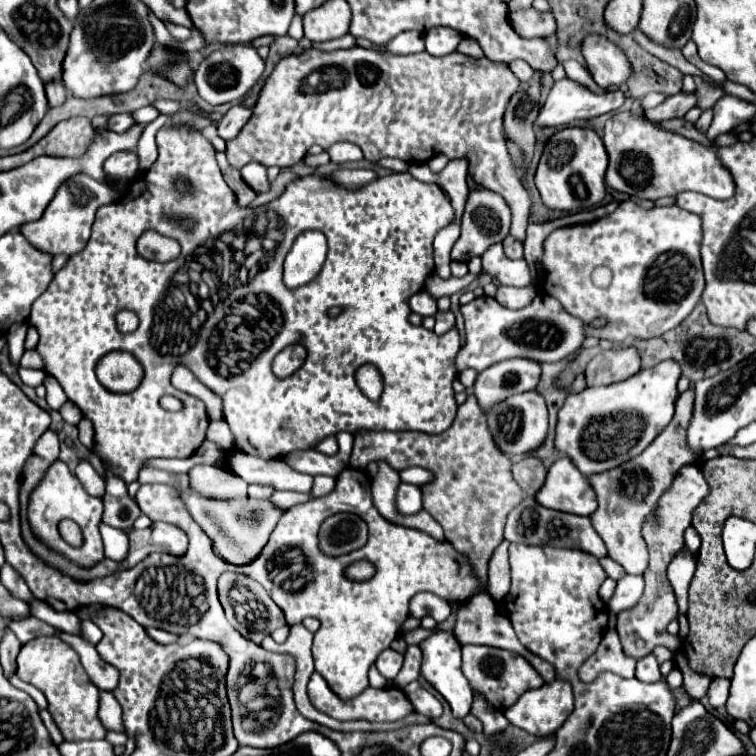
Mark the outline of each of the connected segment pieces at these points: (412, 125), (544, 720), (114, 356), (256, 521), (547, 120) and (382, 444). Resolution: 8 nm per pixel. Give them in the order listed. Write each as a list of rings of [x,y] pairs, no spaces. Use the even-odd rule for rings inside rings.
[[[355,46],[355,48],[349,48],[349,50],[335,50],[335,52],[321,52],[321,50],[315,50],[315,48],[309,48],[309,50],[303,50],[301,54],[289,54],[287,58],[283,58],[273,74],[267,78],[263,90],[261,90],[261,96],[253,108],[253,116],[251,120],[243,126],[243,130],[237,134],[237,138],[229,140],[227,142],[227,160],[231,166],[235,168],[243,168],[245,164],[249,162],[261,162],[265,166],[293,166],[297,164],[305,152],[313,146],[313,144],[319,144],[323,150],[331,148],[335,142],[353,142],[357,144],[365,158],[369,162],[379,162],[383,158],[401,158],[405,160],[407,164],[425,164],[431,156],[437,156],[437,154],[445,154],[447,158],[461,158],[461,156],[467,156],[469,158],[469,172],[473,174],[475,182],[483,188],[489,188],[489,180],[493,184],[497,184],[497,194],[501,194],[503,198],[511,198],[509,208],[511,208],[511,214],[513,214],[513,224],[511,224],[511,234],[519,240],[525,240],[525,228],[527,228],[527,220],[529,220],[529,206],[531,206],[531,200],[529,200],[529,194],[527,190],[521,186],[519,182],[519,176],[517,176],[517,170],[509,158],[509,152],[507,152],[507,146],[505,146],[505,138],[503,138],[503,112],[505,112],[505,106],[509,102],[509,98],[519,90],[519,80],[517,76],[513,76],[511,68],[505,64],[505,62],[493,62],[489,58],[471,58],[467,54],[461,54],[461,52],[451,52],[443,58],[435,58],[435,56],[429,56],[427,52],[419,52],[419,54],[409,54],[409,56],[391,56],[391,54],[383,54],[383,52],[375,52],[375,50],[367,50],[367,48],[361,48],[361,46]]]
[[[553,680],[549,684],[543,684],[541,688],[529,690],[525,692],[513,706],[503,710],[503,716],[513,724],[523,728],[525,732],[545,738],[555,734],[555,730],[569,718],[569,714],[573,712],[573,692],[571,692],[571,684],[565,680]]]
[[[115,350],[99,360],[96,375],[107,390],[122,394],[129,393],[138,387],[144,371],[133,354]]]
[[[199,494],[197,496],[181,496],[185,502],[189,514],[193,520],[207,532],[207,536],[213,540],[213,546],[217,548],[219,556],[223,556],[231,564],[249,564],[261,548],[267,544],[269,534],[273,532],[277,520],[281,518],[283,510],[277,510],[267,500],[253,500],[247,498],[243,502],[221,502],[221,500],[207,500],[209,508],[203,510],[203,516],[199,516]]]
[[[563,78],[563,80],[553,84],[545,104],[539,110],[539,116],[535,120],[535,128],[541,130],[541,128],[547,128],[547,126],[569,126],[571,120],[589,120],[589,118],[601,116],[605,112],[619,110],[623,106],[623,102],[625,102],[625,94],[621,90],[615,90],[615,92],[609,90],[607,94],[593,94],[583,84],[573,82],[569,78]]]
[[[469,396],[457,408],[453,424],[437,436],[423,432],[359,430],[349,466],[365,470],[365,466],[375,460],[387,460],[395,470],[421,466],[433,472],[435,480],[421,486],[423,508],[443,526],[445,538],[459,552],[469,556],[475,572],[485,582],[491,552],[503,540],[505,518],[523,500],[523,492],[511,476],[511,458],[493,444],[487,416],[481,412],[477,400]]]

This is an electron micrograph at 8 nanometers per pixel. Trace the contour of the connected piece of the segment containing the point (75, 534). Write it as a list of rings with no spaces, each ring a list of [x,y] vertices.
[[[69,519],[62,520],[58,529],[61,537],[71,546],[79,547],[82,545],[83,536],[80,527]]]

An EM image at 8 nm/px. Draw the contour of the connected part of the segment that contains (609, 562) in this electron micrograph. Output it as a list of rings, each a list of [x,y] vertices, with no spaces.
[[[608,556],[601,558],[599,562],[601,562],[601,566],[605,572],[607,572],[607,576],[609,576],[609,578],[613,578],[613,580],[621,580],[621,578],[627,574],[627,572],[625,572],[625,568]]]

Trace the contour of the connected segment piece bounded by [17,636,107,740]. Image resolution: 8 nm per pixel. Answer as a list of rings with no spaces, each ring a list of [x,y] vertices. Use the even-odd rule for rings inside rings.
[[[38,636],[23,644],[17,656],[17,676],[37,686],[49,700],[49,712],[61,728],[65,740],[104,739],[105,728],[97,718],[101,690],[89,680],[77,652],[57,636]]]

